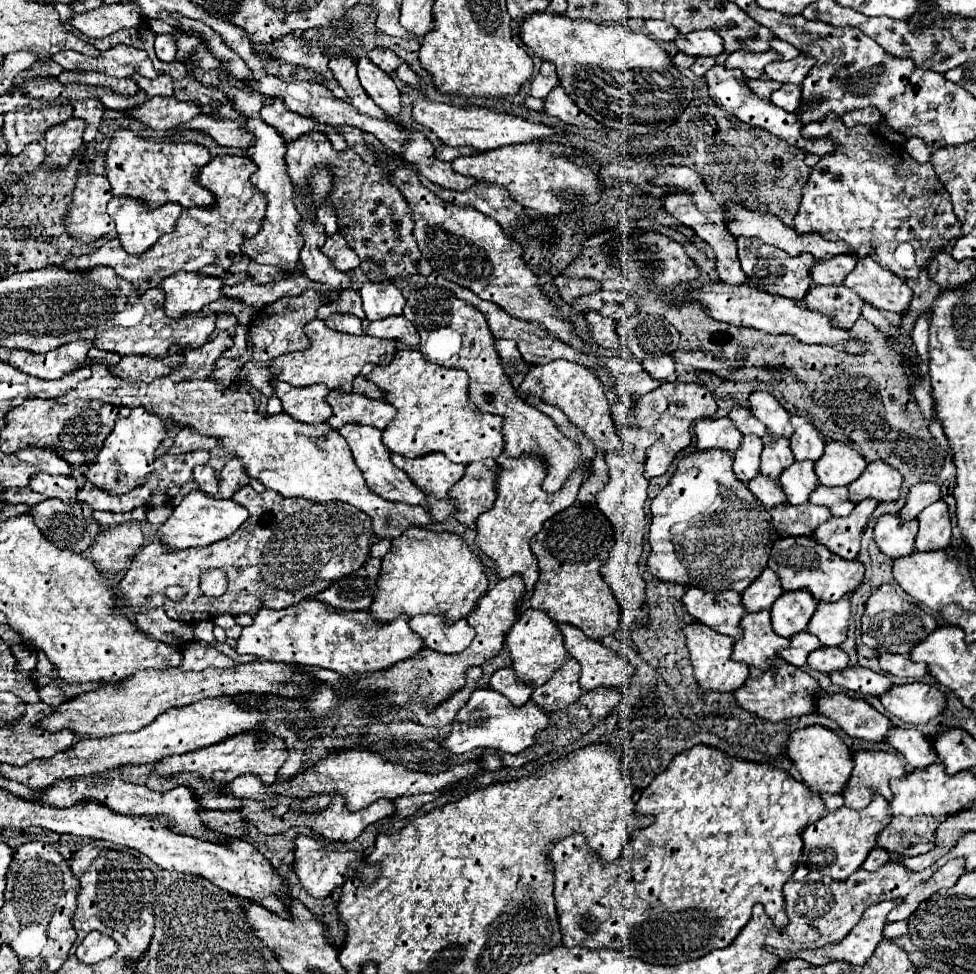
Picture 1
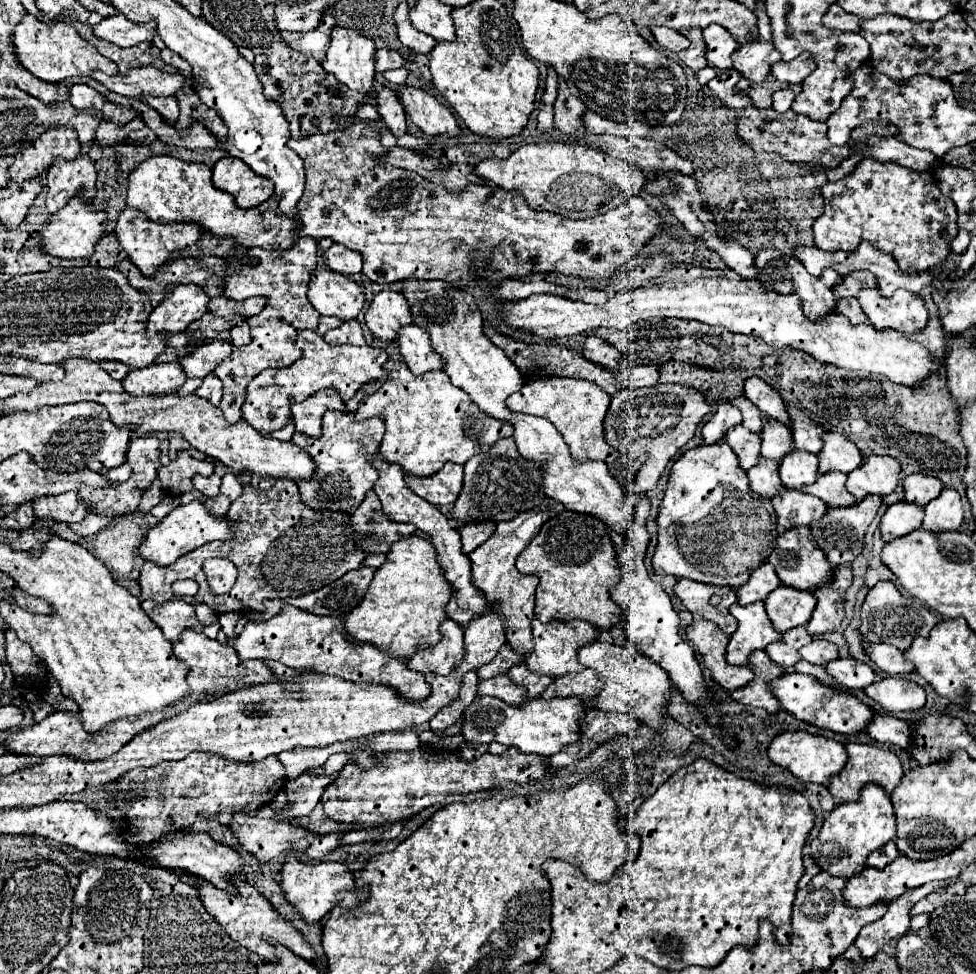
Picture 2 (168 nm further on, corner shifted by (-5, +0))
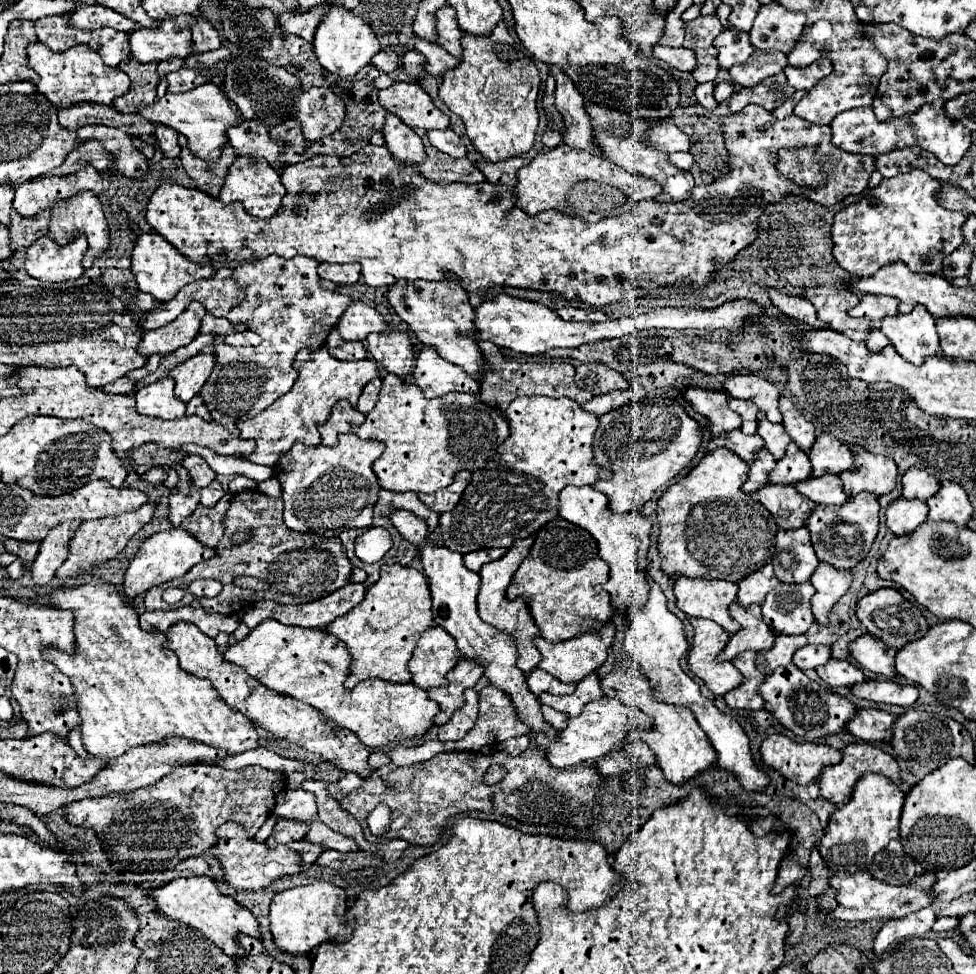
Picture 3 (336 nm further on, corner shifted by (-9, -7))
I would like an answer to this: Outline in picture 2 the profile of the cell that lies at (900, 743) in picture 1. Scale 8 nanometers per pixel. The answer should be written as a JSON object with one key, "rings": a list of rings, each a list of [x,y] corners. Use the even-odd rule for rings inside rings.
{"rings":[[[873,713],[871,723],[865,727],[865,731],[869,733],[871,739],[879,741],[879,743],[889,743],[889,745],[897,745],[901,749],[907,749],[911,745],[911,737],[909,737],[909,723],[903,719],[897,719],[893,715],[879,715]]]}

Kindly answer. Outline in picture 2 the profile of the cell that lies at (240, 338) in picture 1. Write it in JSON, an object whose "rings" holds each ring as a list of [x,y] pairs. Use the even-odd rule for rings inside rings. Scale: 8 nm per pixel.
{"rings":[[[241,321],[241,323],[233,325],[233,327],[229,329],[229,335],[231,335],[231,343],[233,343],[235,347],[247,345],[247,343],[251,341],[251,335],[249,335],[249,325],[247,325],[247,321]]]}

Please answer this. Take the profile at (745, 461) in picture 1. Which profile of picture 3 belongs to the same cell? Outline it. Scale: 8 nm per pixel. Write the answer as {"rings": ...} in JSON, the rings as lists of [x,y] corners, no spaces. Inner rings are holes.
{"rings":[[[731,430],[731,432],[723,434],[721,438],[711,440],[709,446],[707,446],[707,450],[715,450],[719,446],[735,452],[741,460],[745,460],[747,464],[751,464],[755,460],[755,452],[763,448],[763,438],[759,434],[747,436],[741,430]]]}

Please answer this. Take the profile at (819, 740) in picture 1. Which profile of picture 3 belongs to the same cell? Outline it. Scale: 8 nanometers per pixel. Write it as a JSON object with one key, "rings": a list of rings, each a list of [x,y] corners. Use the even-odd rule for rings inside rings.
{"rings":[[[773,734],[761,744],[763,764],[801,786],[817,780],[823,768],[841,762],[841,758],[841,752],[831,746],[815,742],[799,744],[783,734]]]}

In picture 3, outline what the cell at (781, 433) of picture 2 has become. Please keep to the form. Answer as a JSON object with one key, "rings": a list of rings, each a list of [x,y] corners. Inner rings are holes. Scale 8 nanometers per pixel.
{"rings":[[[763,412],[759,414],[759,430],[757,434],[765,440],[765,448],[773,454],[773,458],[781,460],[785,456],[785,450],[787,450],[787,444],[791,442],[789,434],[785,432],[785,428],[781,424],[773,424],[769,422]]]}

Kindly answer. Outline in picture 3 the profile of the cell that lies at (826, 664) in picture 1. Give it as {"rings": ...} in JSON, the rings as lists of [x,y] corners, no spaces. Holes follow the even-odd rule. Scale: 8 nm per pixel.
{"rings":[[[807,644],[807,646],[799,648],[793,654],[793,664],[797,668],[801,668],[801,670],[823,666],[829,660],[831,660],[831,648],[829,646],[813,646],[813,644]]]}

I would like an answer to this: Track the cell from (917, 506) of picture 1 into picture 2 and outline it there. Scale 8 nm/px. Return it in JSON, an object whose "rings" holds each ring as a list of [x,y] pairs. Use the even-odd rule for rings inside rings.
{"rings":[[[913,473],[903,479],[903,491],[905,491],[905,501],[915,503],[925,507],[929,501],[937,499],[943,489],[943,483],[937,477]]]}

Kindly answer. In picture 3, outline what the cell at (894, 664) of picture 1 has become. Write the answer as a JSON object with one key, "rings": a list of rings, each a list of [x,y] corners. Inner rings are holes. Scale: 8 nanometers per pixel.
{"rings":[[[869,634],[859,636],[855,642],[851,642],[849,646],[853,658],[867,670],[885,676],[887,680],[895,680],[899,674],[895,670],[895,652],[887,646],[883,646],[883,642],[879,642],[877,638],[871,638]]]}

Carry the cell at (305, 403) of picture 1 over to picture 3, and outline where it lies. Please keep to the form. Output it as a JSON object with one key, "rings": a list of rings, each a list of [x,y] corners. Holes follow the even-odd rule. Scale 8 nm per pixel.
{"rings":[[[341,400],[329,420],[325,421],[323,426],[319,426],[319,434],[321,435],[321,443],[323,446],[336,446],[338,444],[339,434],[345,434],[351,431],[351,424],[359,424],[363,422],[363,414],[357,412],[355,408],[349,406],[347,400]],[[325,434],[325,436],[323,436]]]}

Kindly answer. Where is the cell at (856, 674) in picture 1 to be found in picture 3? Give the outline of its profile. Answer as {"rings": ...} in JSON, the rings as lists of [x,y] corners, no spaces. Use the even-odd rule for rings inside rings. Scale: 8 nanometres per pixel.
{"rings":[[[831,658],[827,664],[823,664],[815,670],[817,670],[819,678],[827,686],[833,686],[833,688],[839,688],[839,686],[851,688],[851,686],[861,684],[861,682],[867,680],[865,674],[857,666],[853,666],[849,662],[843,662],[843,660],[835,660],[835,658]]]}

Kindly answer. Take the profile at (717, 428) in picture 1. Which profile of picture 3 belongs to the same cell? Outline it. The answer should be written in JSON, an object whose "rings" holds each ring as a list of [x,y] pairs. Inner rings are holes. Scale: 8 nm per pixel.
{"rings":[[[687,388],[683,392],[685,400],[691,402],[691,406],[709,420],[709,430],[713,438],[719,438],[721,434],[741,428],[741,418],[739,414],[729,410],[727,404],[727,394],[723,392],[707,392],[701,388]]]}

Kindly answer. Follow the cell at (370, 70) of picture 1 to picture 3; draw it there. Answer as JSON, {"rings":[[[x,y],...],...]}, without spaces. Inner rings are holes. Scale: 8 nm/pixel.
{"rings":[[[387,114],[383,136],[395,160],[401,160],[407,164],[417,164],[425,160],[425,148],[421,144],[421,138],[399,116]]]}

